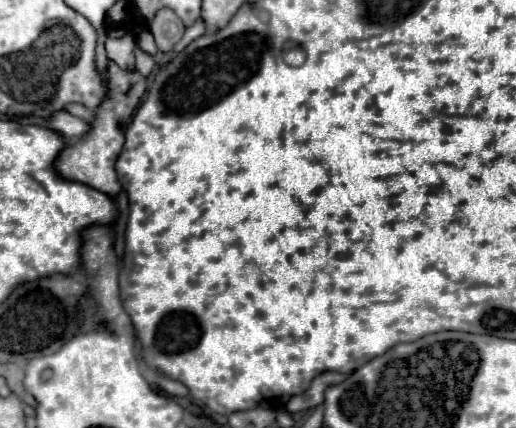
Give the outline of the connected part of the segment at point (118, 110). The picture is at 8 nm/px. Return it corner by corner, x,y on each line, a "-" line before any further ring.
108,64
108,74
110,74
110,82
108,82
108,94
102,100
102,106
98,108
98,118
92,124
90,134
76,142
70,144
56,162
58,172
62,174
62,178
68,180
76,180
82,184
88,184
100,192
106,192
108,196
116,196
120,192
120,182
116,180
116,172
114,172
114,162
122,150
124,144
124,134
118,128
118,122
130,122
130,116
134,112
134,108
138,106
140,96
146,90
146,78
140,72
124,72
120,70
116,64

